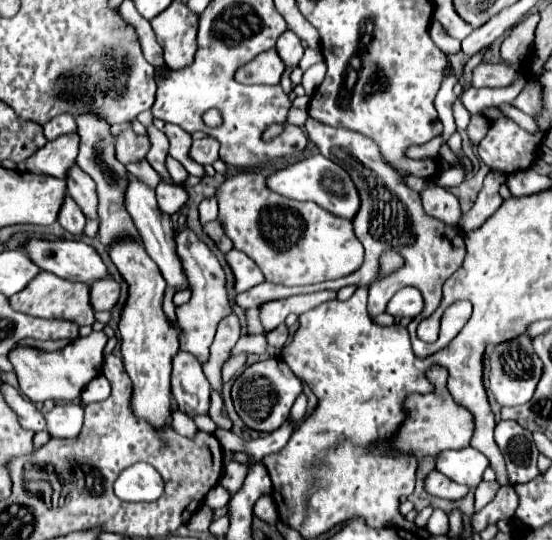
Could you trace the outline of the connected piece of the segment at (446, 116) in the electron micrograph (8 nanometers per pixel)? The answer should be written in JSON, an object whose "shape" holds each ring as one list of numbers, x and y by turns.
{"shape":[[451,75,451,77,447,77,443,83,445,83,445,85,441,85,441,89,439,89,435,105,437,105,439,117,441,117,443,125,445,125,443,139,447,141,447,139,449,139,449,135,451,135,451,133,455,133,455,121,453,121,453,109,451,109,451,107,453,107,453,101,455,101,453,85,457,83,457,77,455,77,455,75]]}

